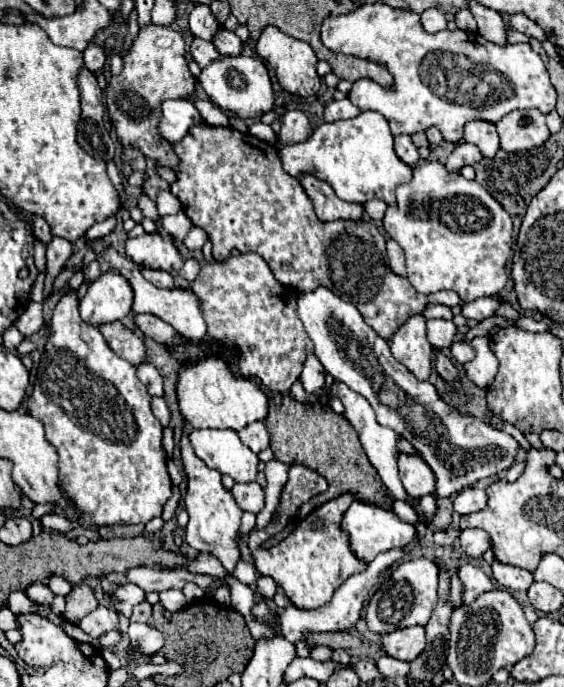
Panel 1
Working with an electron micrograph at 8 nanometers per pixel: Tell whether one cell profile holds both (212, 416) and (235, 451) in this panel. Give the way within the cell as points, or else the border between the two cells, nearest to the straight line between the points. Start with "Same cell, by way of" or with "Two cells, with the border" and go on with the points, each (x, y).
Two cells, with the border (191, 429), (232, 429), (233, 431), (238, 432)

